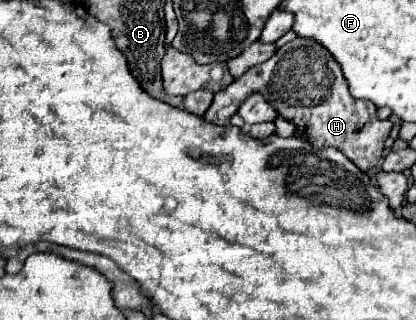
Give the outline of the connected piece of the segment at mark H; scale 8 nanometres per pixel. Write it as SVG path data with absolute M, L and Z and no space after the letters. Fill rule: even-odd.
M300 37L290 41L288 45L280 47L268 61L248 69L248 73L244 73L240 79L234 79L234 83L218 91L210 109L204 113L204 119L214 125L228 125L230 117L252 91L264 93L276 111L296 127L296 137L308 139L316 147L334 147L342 151L362 171L368 171L378 163L384 141L392 129L392 121L378 119L374 103L352 99L340 65L332 59L332 55L328 55L328 51L324 51L324 47ZM298 41L306 43L292 45ZM294 79L300 79L298 85Z

